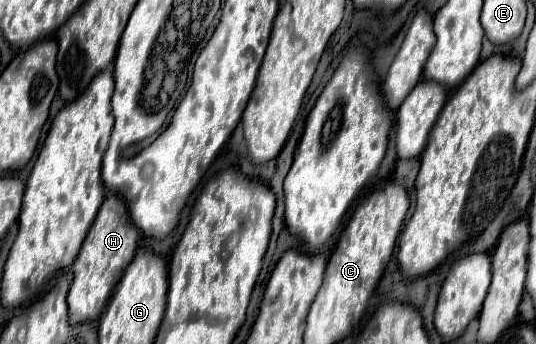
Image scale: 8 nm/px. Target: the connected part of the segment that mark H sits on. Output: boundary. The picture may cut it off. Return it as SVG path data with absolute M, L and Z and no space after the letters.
M109 194L103 202L103 206L97 212L97 218L79 250L79 256L73 262L73 284L67 296L69 304L69 320L71 324L83 324L83 322L97 322L103 306L107 304L113 286L117 284L119 276L131 262L135 248L137 248L139 232L129 222L127 206L121 196Z

